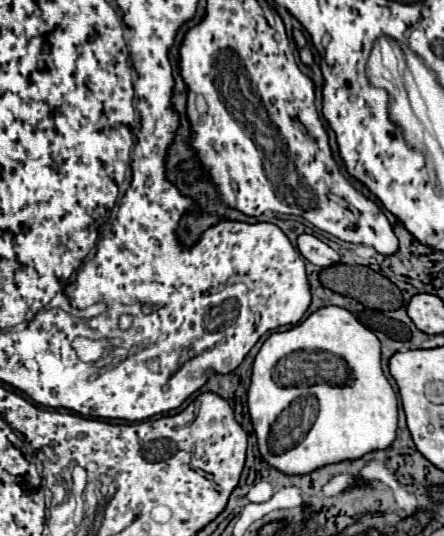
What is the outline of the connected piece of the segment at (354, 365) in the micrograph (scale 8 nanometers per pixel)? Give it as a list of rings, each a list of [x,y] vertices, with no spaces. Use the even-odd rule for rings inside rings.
[[[326,305],[314,311],[308,319],[294,325],[288,331],[272,333],[264,345],[260,347],[254,369],[252,369],[252,385],[248,389],[248,409],[252,417],[252,425],[258,437],[258,449],[264,461],[276,467],[282,473],[310,473],[326,463],[338,463],[344,459],[358,459],[368,451],[386,449],[396,437],[396,415],[398,415],[398,401],[396,393],[382,373],[380,367],[380,341],[366,325],[362,325],[348,309],[338,305]],[[298,349],[312,349],[312,351],[330,351],[340,355],[352,371],[348,383],[330,385],[330,383],[316,383],[316,385],[300,385],[300,387],[282,387],[272,379],[272,367],[284,359],[284,353],[292,353]],[[286,411],[286,425],[274,425],[280,413]]]

